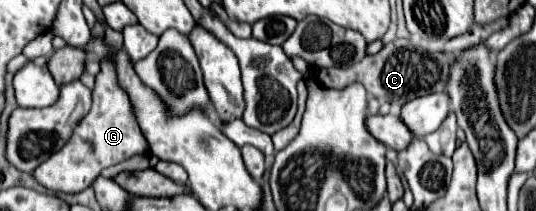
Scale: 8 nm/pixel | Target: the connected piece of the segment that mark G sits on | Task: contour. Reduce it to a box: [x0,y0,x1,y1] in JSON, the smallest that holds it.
[34,60,150,192]

